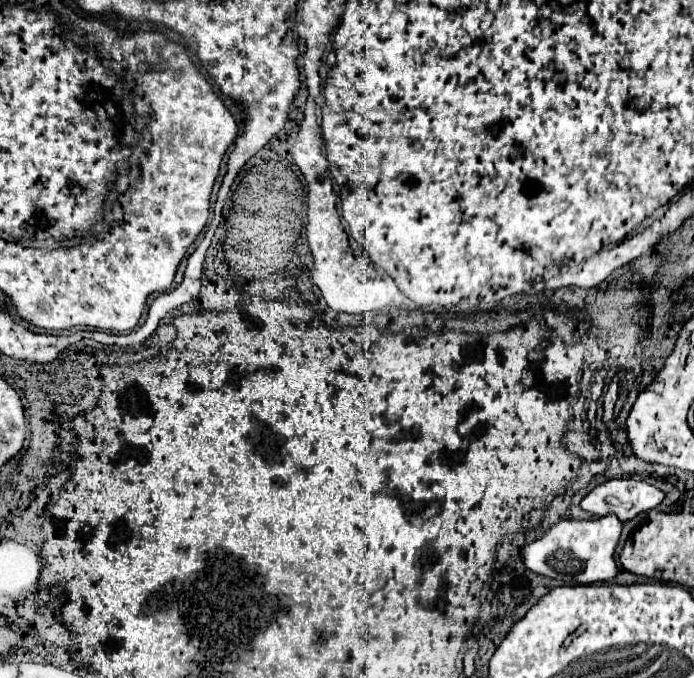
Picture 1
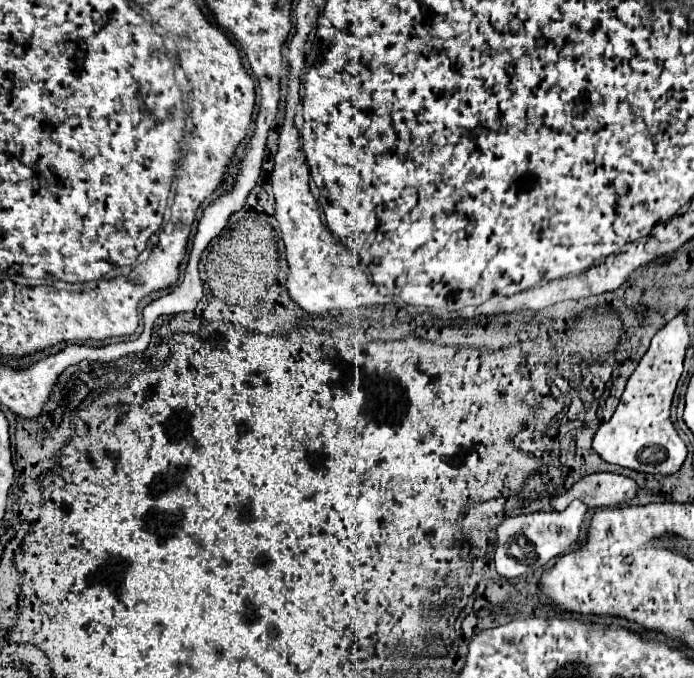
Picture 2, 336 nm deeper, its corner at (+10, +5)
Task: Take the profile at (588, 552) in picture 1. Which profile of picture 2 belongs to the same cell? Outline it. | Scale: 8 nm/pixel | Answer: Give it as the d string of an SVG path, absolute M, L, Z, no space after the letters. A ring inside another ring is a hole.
M574 500L566 510L562 512L534 512L526 516L514 516L506 518L496 528L496 570L500 576L516 578L526 572L534 572L536 568L546 566L552 558L558 558L560 554L568 552L578 542L580 524L584 520L584 514L588 512L588 506L580 500Z

